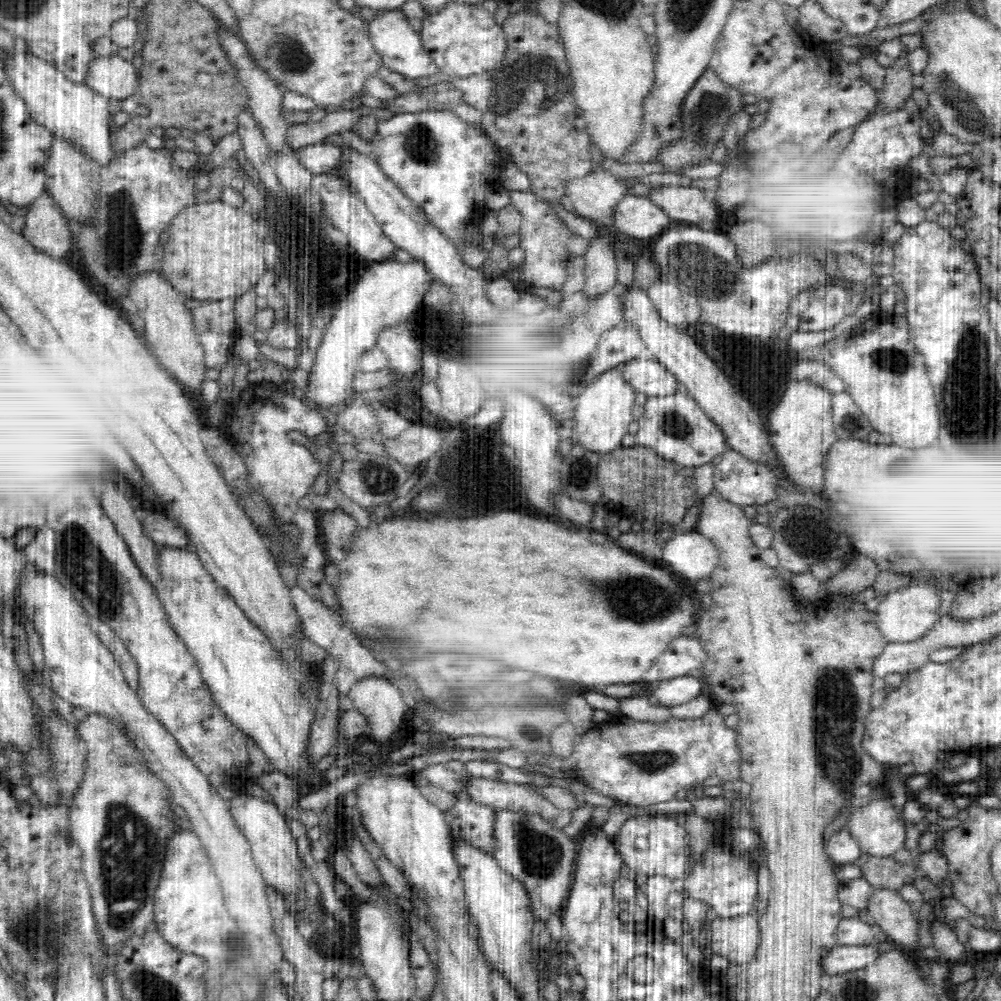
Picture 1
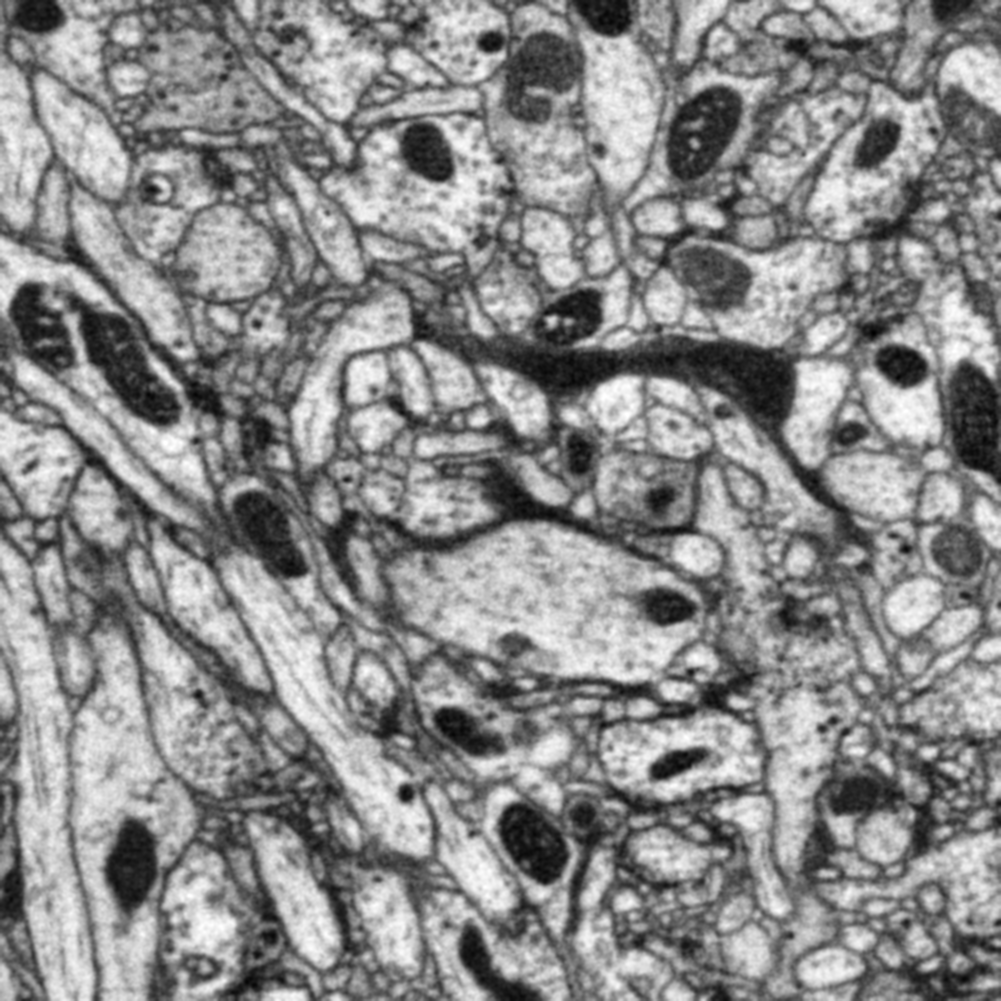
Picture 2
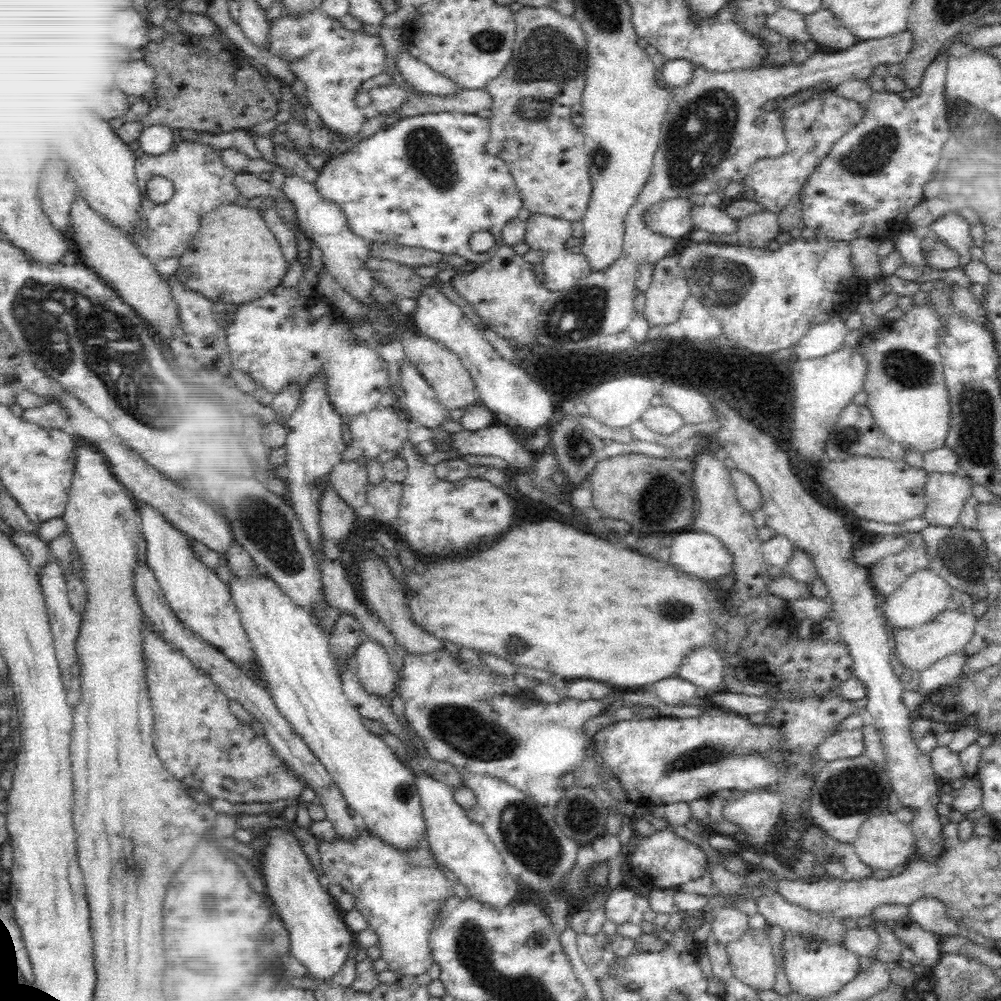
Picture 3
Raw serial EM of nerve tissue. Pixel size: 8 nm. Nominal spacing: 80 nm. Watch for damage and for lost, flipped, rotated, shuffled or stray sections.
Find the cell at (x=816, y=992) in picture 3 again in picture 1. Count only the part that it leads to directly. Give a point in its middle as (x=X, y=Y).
(x=842, y=959)

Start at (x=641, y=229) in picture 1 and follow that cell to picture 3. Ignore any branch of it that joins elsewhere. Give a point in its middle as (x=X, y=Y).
(x=673, y=218)

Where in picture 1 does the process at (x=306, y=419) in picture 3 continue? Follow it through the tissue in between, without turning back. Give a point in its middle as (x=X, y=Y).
(x=386, y=294)

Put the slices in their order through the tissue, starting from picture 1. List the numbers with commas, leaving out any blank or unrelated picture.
1, 2, 3

